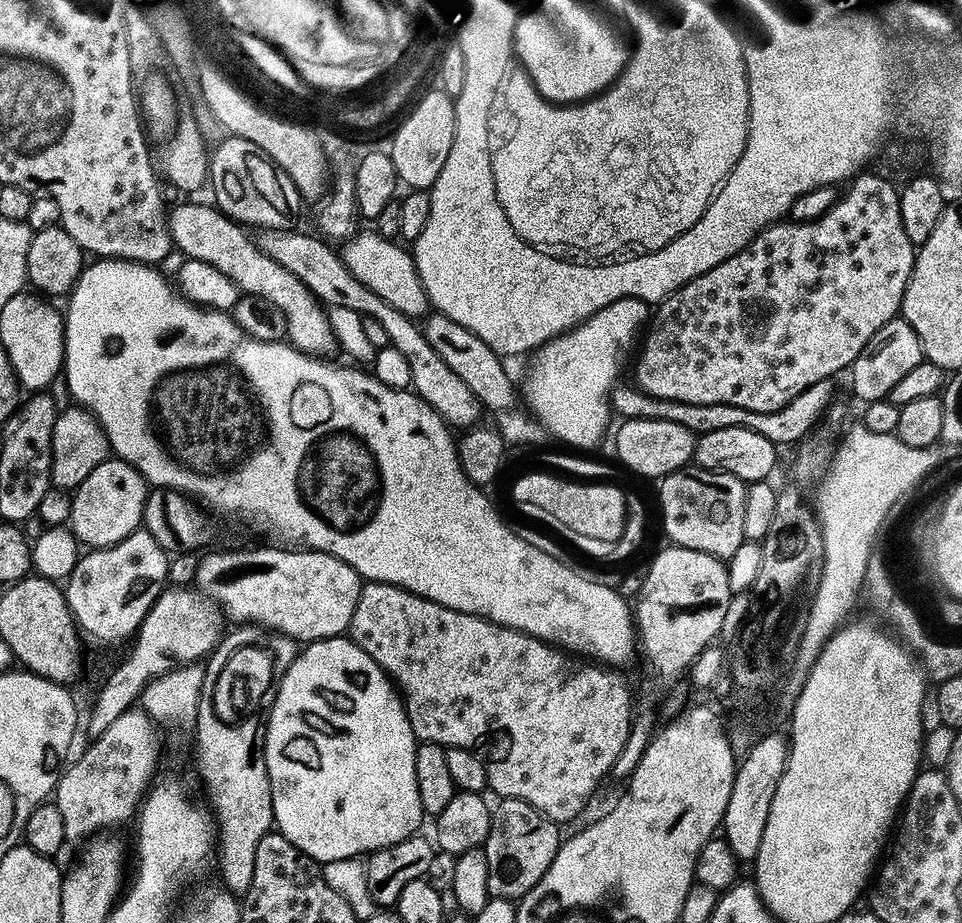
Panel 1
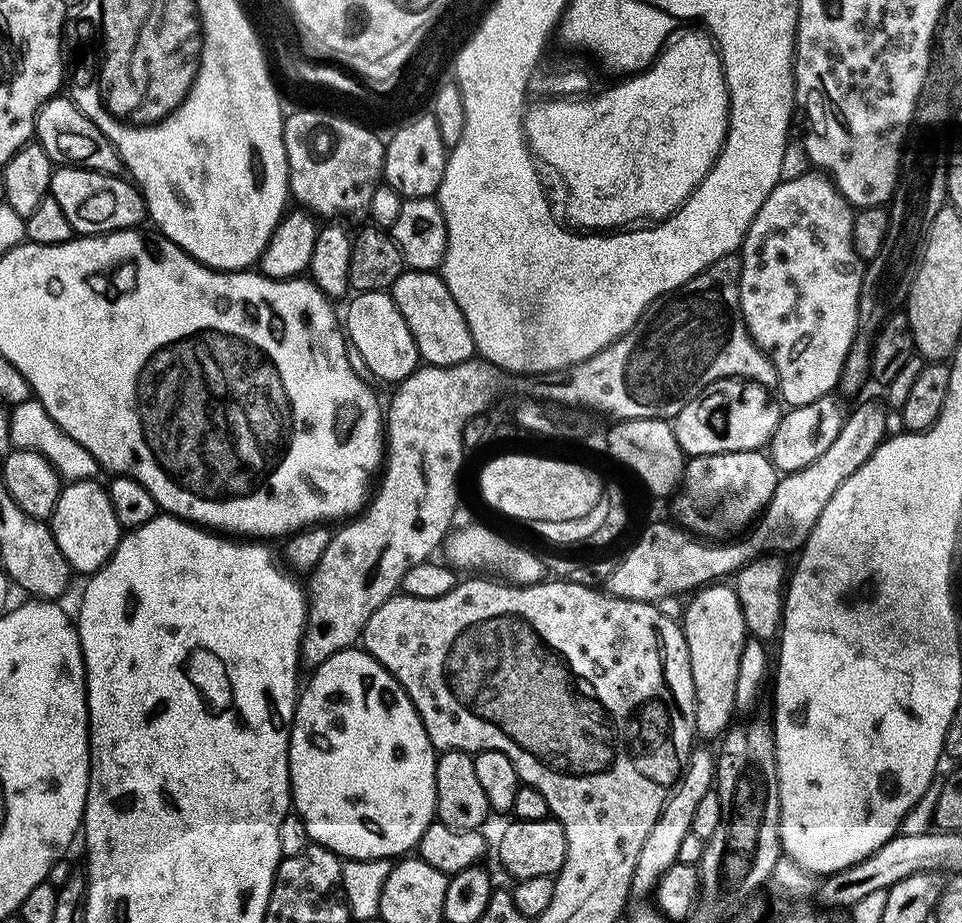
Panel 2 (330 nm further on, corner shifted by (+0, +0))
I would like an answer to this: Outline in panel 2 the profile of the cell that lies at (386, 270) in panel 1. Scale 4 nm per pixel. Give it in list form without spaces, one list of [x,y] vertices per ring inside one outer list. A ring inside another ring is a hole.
[[[405,270],[390,291],[402,318],[406,318],[406,326],[410,326],[410,334],[414,334],[414,342],[425,365],[445,368],[473,359],[476,343],[470,334],[470,326],[466,326],[466,318],[462,310],[458,310],[454,294],[446,290],[446,282],[439,274]]]

